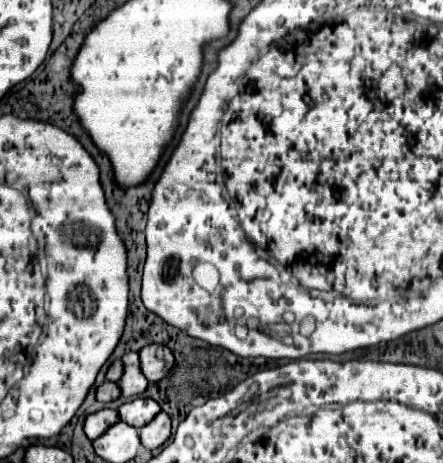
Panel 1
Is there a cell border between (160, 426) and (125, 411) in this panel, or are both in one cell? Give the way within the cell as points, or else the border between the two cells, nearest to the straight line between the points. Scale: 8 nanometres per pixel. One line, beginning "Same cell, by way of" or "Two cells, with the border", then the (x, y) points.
Two cells, with the border (139, 430), (146, 423), (150, 423), (161, 410)

